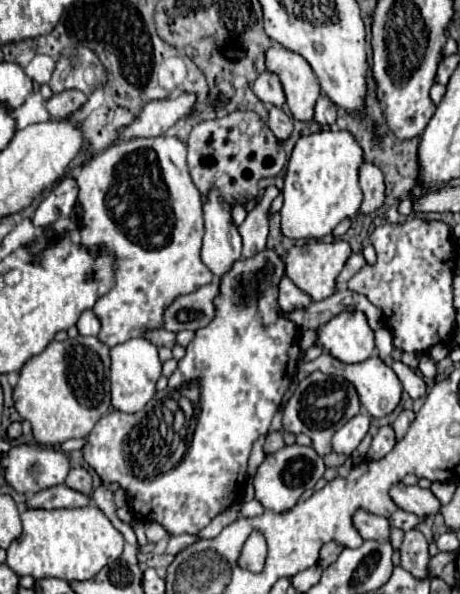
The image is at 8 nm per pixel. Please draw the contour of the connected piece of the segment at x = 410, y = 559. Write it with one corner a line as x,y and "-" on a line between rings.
419,530
405,532
403,544
401,544
401,566
411,572
415,578
427,578
427,540

